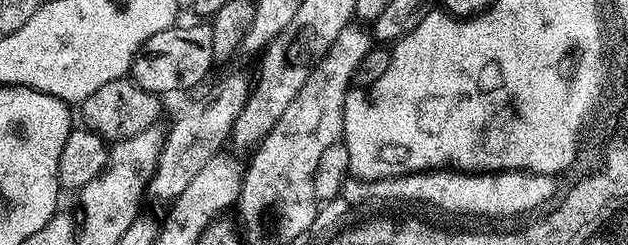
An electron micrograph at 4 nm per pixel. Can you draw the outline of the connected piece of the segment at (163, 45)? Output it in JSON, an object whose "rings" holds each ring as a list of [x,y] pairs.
{"rings":[[[195,22],[188,28],[176,26],[153,34],[143,43],[135,63],[131,65],[130,75],[136,84],[145,90],[156,94],[163,92],[179,92],[182,88],[195,88],[207,76],[207,71],[213,68],[213,30],[210,23]]]}

